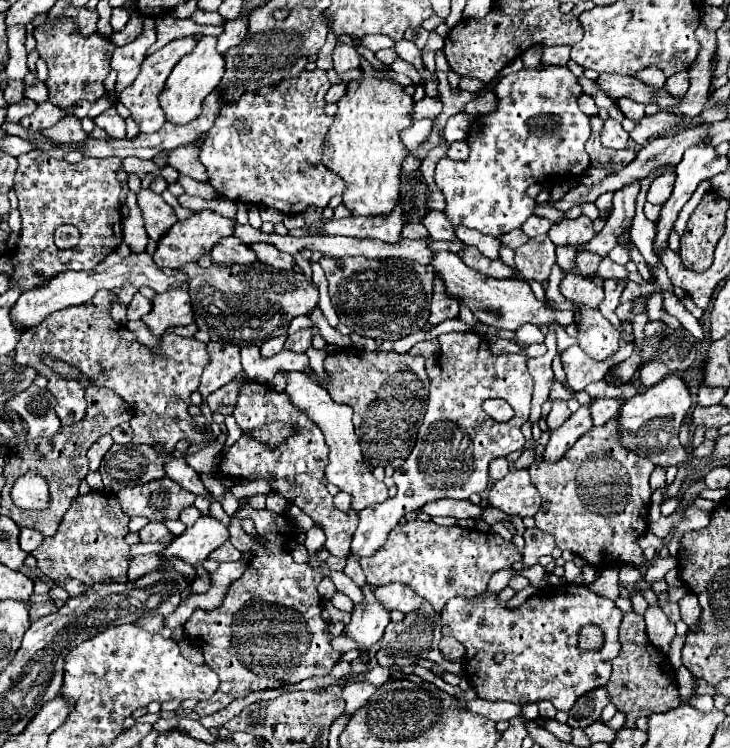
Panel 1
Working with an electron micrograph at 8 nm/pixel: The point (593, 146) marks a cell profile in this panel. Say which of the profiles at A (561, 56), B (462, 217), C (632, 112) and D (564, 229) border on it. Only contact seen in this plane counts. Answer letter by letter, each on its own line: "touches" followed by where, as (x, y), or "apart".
A: apart
B: touches (587, 140)
C: apart
D: apart

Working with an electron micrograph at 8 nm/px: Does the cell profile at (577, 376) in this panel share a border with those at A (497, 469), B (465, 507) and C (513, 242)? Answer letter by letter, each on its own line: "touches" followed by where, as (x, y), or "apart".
A: apart
B: apart
C: apart

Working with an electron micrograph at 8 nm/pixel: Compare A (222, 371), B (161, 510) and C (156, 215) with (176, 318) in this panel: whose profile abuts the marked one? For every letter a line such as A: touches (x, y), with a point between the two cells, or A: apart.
A: apart
B: apart
C: apart

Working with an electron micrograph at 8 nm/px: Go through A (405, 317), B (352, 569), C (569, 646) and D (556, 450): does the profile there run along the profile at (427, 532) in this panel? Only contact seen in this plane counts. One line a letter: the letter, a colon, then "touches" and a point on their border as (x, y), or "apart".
A: apart
B: touches (362, 570)
C: touches (454, 597)
D: apart

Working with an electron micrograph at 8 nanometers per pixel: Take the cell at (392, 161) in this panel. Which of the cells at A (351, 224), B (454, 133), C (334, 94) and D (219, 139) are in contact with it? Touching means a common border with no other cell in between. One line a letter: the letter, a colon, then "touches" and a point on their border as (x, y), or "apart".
A: touches (374, 216)
B: apart
C: touches (346, 93)
D: touches (323, 163)

